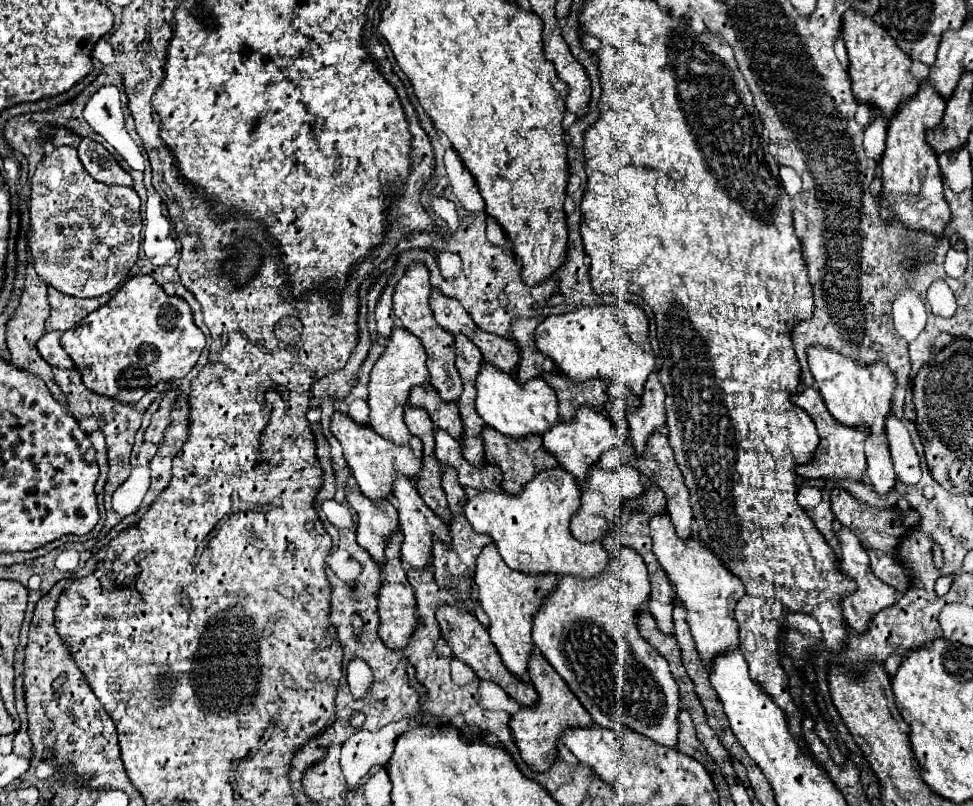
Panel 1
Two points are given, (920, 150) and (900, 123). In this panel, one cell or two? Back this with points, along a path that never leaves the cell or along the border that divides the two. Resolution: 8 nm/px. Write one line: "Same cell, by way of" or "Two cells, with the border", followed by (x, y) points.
Same cell, by way of (920, 149)

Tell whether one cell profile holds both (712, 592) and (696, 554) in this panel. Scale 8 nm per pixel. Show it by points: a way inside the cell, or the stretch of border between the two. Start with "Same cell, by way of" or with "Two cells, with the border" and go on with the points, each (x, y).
Same cell, by way of (702, 573)

